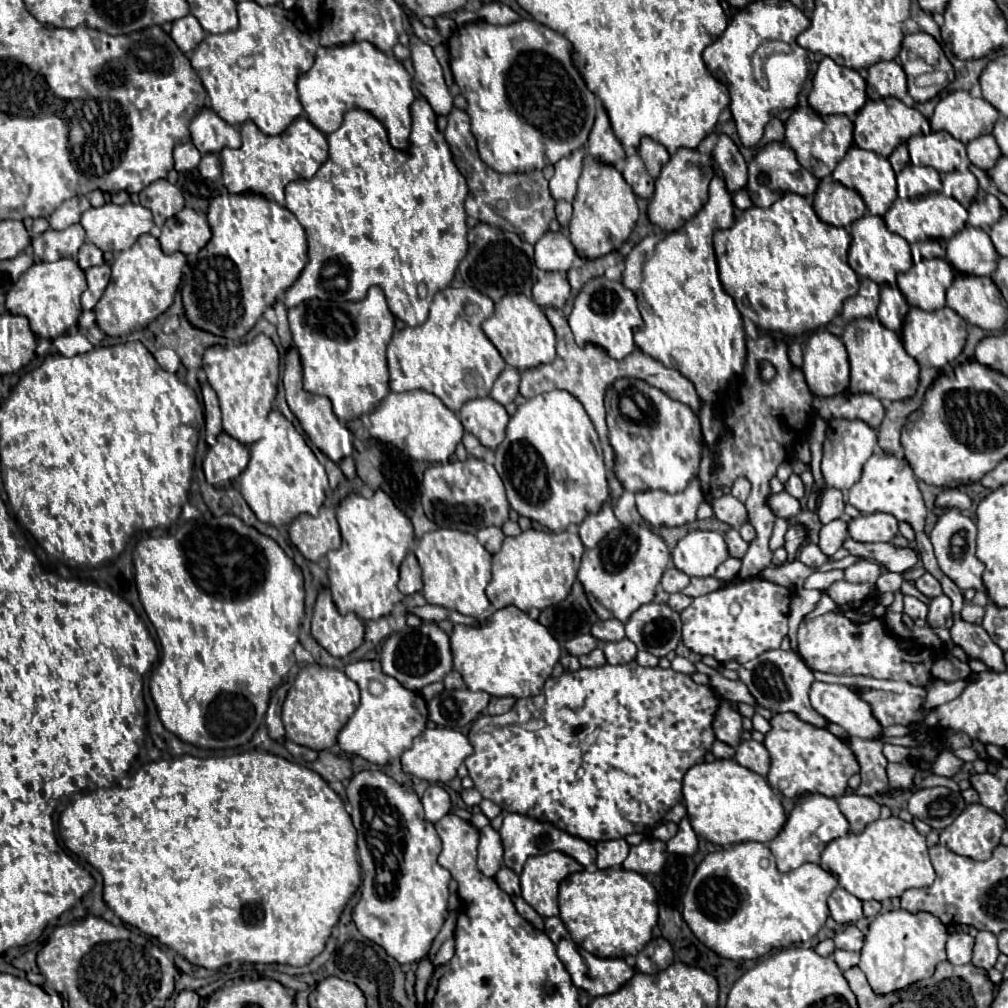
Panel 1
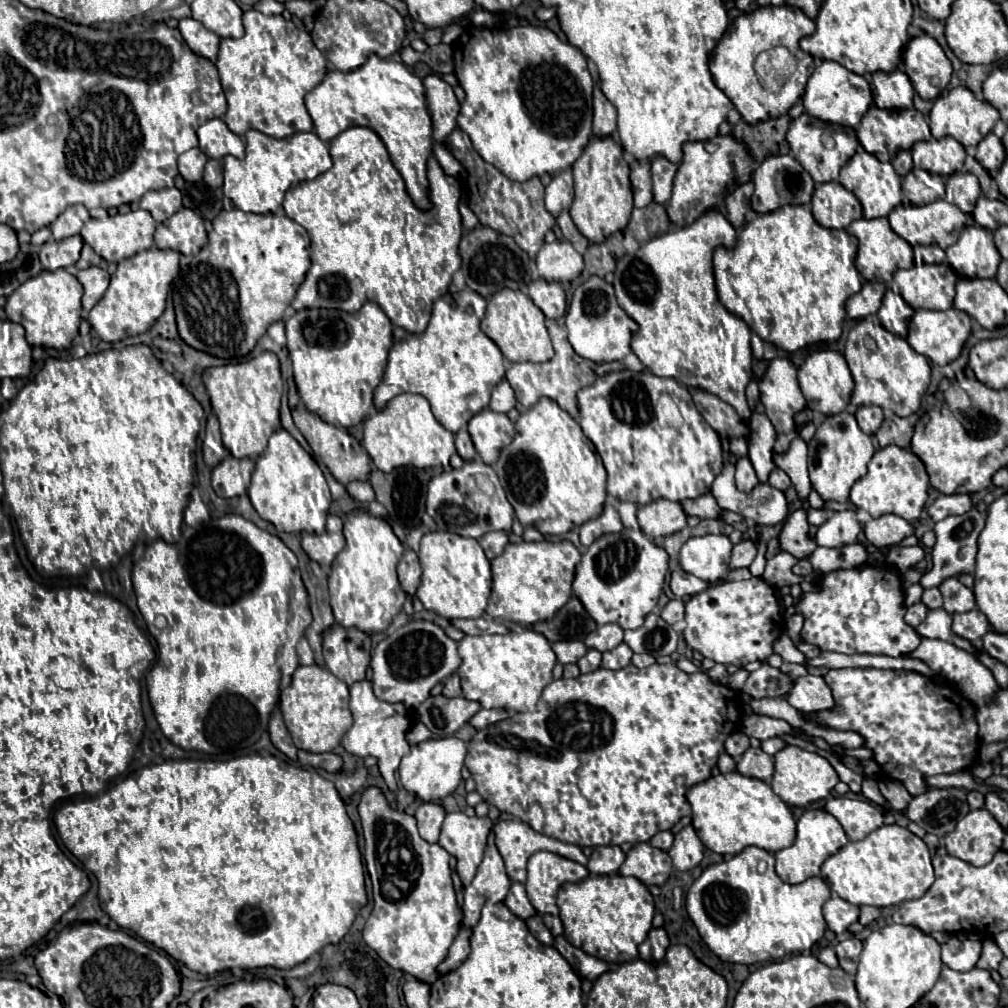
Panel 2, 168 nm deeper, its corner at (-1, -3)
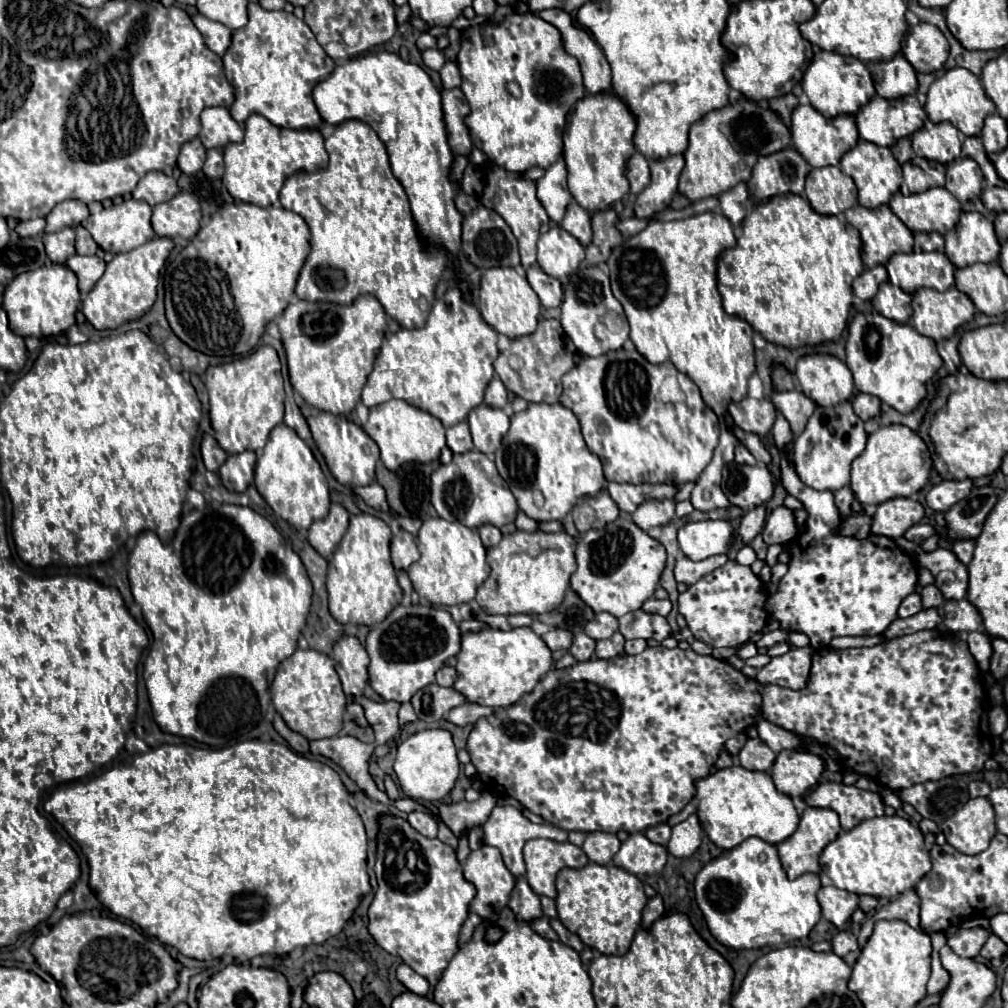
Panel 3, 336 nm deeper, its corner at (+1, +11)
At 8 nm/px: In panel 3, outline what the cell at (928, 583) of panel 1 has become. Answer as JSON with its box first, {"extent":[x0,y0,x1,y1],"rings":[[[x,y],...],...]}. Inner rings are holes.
{"extent":[921,585,943,607],"rings":[[[935,585],[923,587],[921,597],[923,597],[923,605],[925,607],[939,607],[943,603],[943,595],[941,595],[941,591]]]}

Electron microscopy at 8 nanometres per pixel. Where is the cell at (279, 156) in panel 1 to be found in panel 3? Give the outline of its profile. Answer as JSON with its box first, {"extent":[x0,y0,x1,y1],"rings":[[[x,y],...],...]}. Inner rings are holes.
{"extent":[222,115,329,207],"rings":[[[251,115],[245,121],[243,143],[231,143],[223,149],[225,172],[222,183],[235,200],[259,207],[277,205],[285,177],[295,171],[317,171],[327,165],[329,155],[323,147],[323,135],[317,129],[281,129],[263,115]]]}

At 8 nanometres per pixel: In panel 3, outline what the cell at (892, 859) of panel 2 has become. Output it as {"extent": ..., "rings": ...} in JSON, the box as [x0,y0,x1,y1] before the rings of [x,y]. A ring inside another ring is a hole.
{"extent":[819,815,931,897],"rings":[[[899,815],[867,819],[851,831],[841,831],[837,839],[823,849],[819,863],[835,887],[873,897],[895,897],[905,893],[931,871],[931,857],[925,849],[921,829]]]}

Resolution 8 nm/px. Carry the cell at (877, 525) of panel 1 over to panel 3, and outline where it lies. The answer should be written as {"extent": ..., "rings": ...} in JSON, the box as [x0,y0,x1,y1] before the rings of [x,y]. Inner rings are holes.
{"extent":[871,497,925,539],"rings":[[[905,497],[889,499],[881,505],[877,505],[875,515],[873,515],[873,523],[871,523],[871,533],[885,535],[889,539],[903,537],[903,533],[911,525],[919,523],[923,519],[923,515],[925,515],[925,511],[919,501],[905,499]]]}

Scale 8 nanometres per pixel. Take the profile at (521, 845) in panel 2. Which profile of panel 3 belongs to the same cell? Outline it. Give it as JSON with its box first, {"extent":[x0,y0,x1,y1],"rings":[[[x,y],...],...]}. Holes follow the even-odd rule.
{"extent":[483,805,567,877],"rings":[[[505,805],[505,807],[495,807],[493,813],[489,815],[487,823],[483,825],[483,831],[485,831],[485,837],[483,841],[487,845],[493,845],[501,851],[503,855],[503,861],[507,865],[507,869],[515,875],[515,877],[523,877],[525,875],[525,861],[523,861],[523,845],[529,841],[529,839],[535,839],[535,837],[545,837],[545,839],[553,839],[553,841],[567,841],[567,831],[555,827],[555,825],[549,825],[549,823],[531,823],[527,817],[521,815],[519,809],[511,807],[511,805]]]}

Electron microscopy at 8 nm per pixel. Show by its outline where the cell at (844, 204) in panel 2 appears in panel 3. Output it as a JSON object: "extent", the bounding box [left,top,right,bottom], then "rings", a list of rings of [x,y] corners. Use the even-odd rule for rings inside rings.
{"extent":[805,167,857,215],"rings":[[[837,167],[811,169],[805,195],[811,207],[821,215],[839,215],[857,205],[857,187],[853,179]]]}

